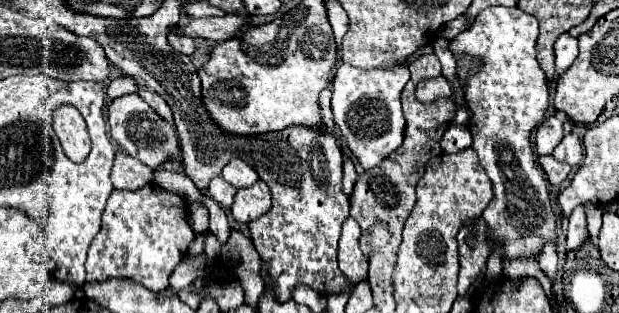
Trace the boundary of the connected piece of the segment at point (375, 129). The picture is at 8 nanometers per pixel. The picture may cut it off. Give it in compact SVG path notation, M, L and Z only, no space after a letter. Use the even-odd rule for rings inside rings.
M342 64L336 72L332 84L334 122L364 170L380 164L392 150L402 144L404 116L400 106L400 94L408 80L410 72L404 64L390 70L358 70L350 64Z

